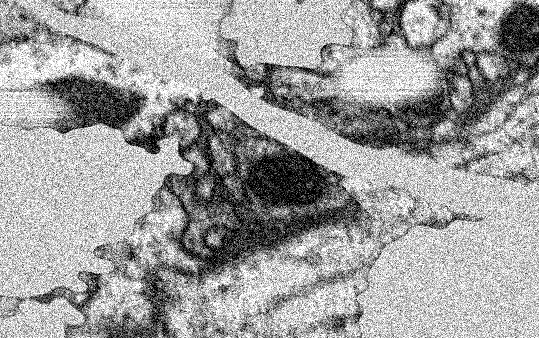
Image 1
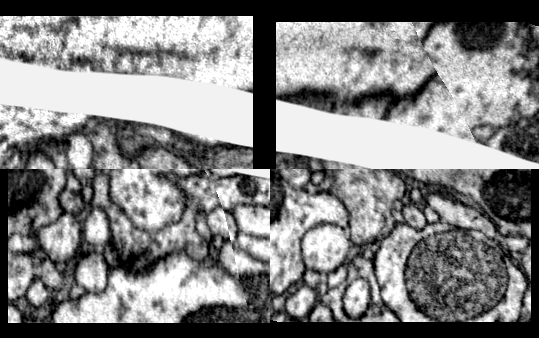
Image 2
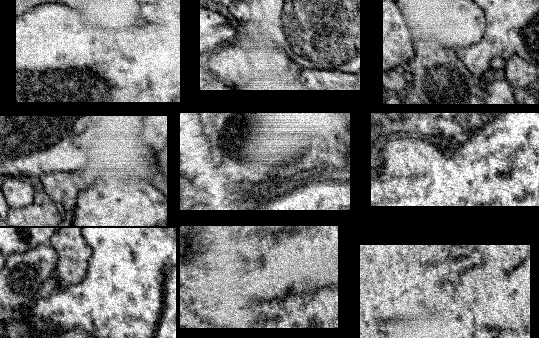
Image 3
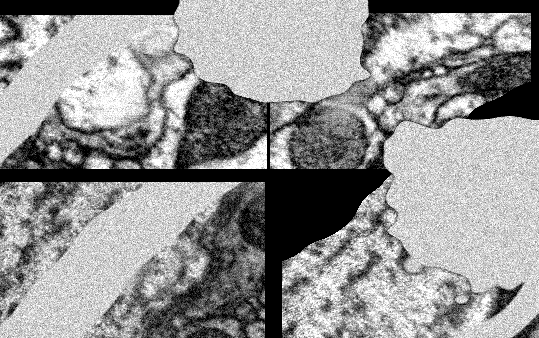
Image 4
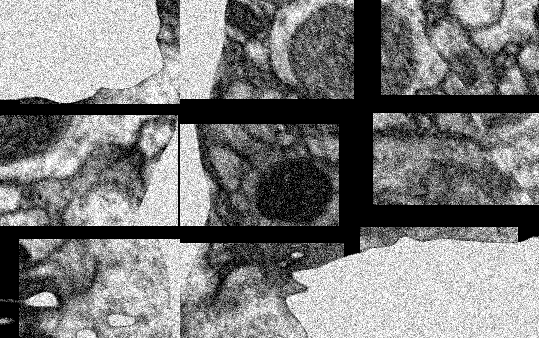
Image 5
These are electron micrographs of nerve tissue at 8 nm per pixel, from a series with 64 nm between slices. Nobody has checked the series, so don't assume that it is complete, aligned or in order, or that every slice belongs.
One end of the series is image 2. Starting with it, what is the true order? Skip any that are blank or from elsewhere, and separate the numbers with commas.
2, 5, 3, 4, 1

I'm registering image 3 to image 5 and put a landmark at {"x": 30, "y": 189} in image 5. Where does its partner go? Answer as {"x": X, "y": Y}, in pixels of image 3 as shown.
{"x": 43, "y": 183}

